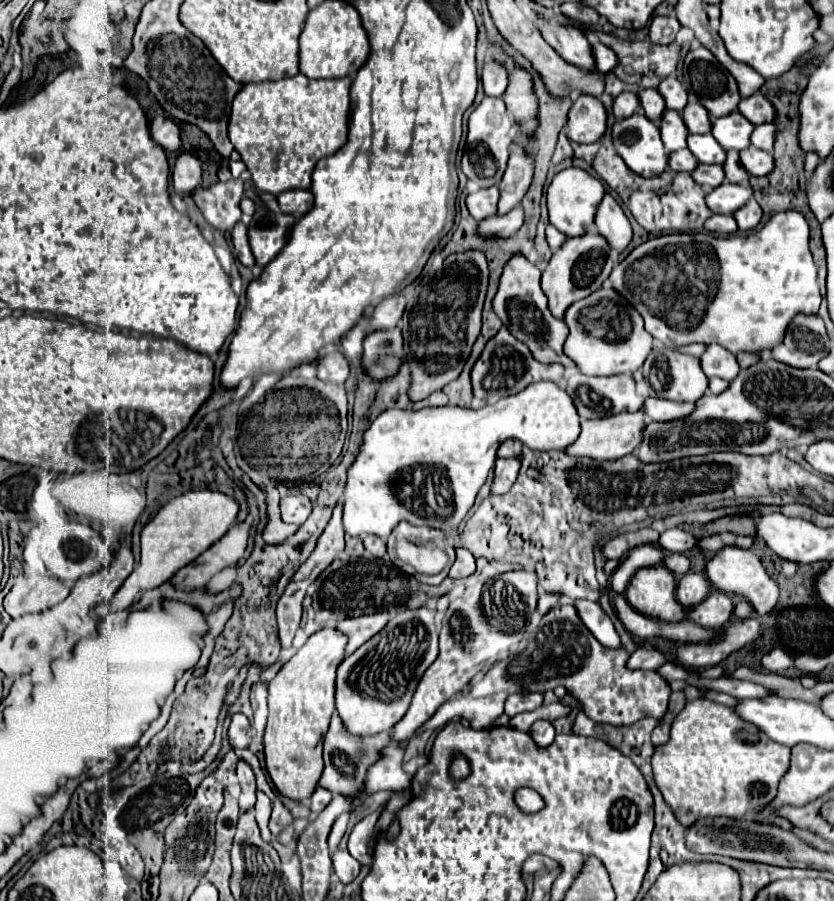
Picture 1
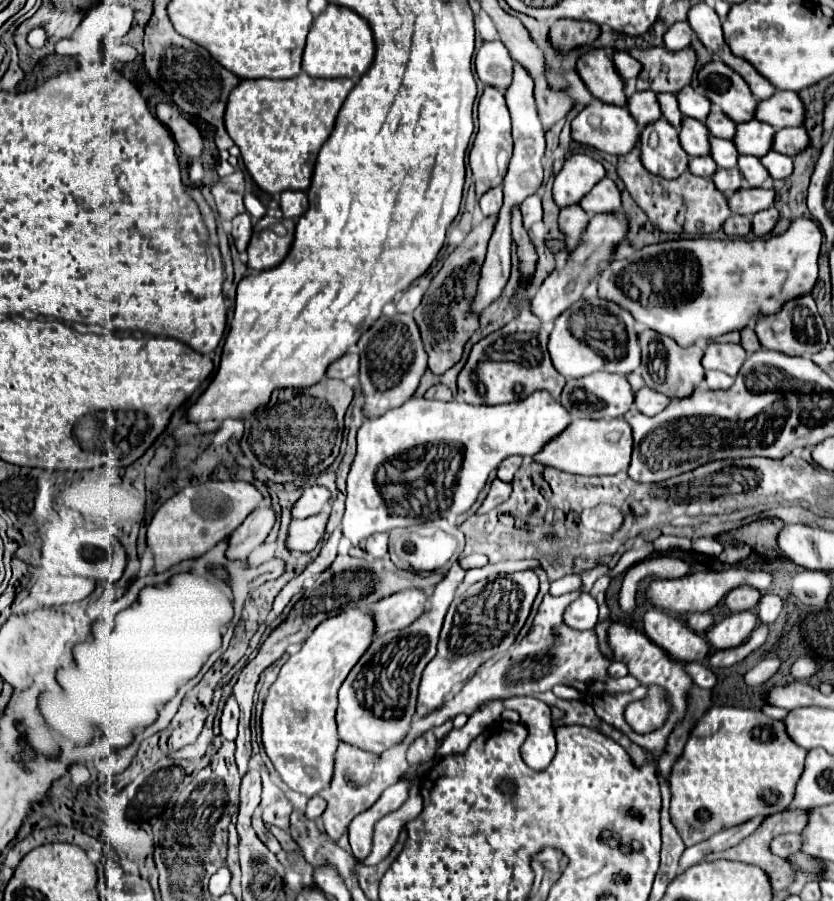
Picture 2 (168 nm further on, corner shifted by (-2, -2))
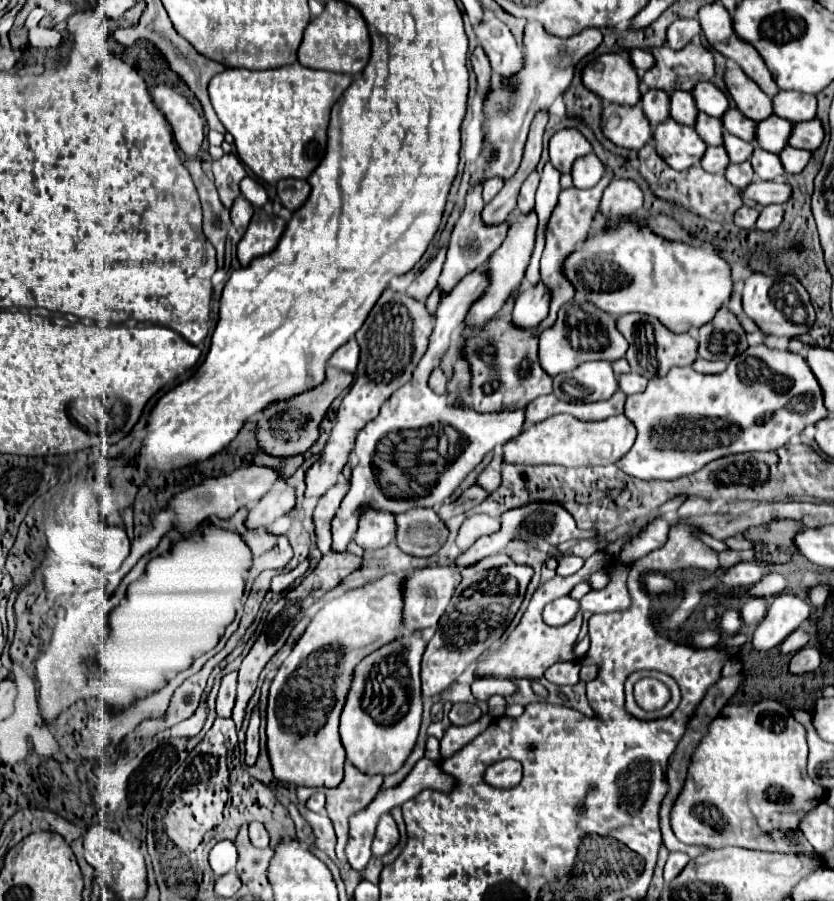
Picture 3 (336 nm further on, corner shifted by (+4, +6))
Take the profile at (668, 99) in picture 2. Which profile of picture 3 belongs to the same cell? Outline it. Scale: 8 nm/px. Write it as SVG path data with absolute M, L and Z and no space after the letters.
M677 90L671 94L671 118L675 118L679 124L695 126L695 116L699 114L695 96L691 92Z

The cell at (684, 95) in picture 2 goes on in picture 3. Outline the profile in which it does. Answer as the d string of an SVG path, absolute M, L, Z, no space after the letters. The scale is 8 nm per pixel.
M699 82L693 94L699 110L709 116L723 116L723 112L727 112L729 108L729 96L713 82Z

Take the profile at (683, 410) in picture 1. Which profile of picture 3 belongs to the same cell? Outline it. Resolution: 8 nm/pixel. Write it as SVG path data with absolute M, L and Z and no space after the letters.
M627 372L619 376L619 388L629 396L629 394L637 394L643 392L643 388L647 386L647 378L635 374L635 372Z

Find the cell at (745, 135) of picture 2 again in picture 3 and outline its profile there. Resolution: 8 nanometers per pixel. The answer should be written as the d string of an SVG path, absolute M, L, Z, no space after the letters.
M773 114L757 124L757 146L767 148L769 152L781 152L787 146L791 130L793 122Z

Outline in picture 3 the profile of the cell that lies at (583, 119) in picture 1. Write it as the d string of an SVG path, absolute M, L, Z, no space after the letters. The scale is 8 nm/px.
M641 104L637 106L603 106L603 132L605 136L623 148L641 150L649 140L653 140L653 130L643 114Z

